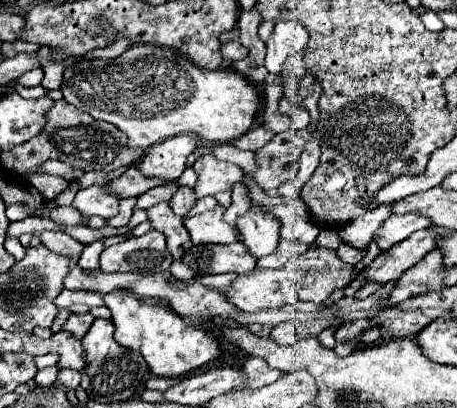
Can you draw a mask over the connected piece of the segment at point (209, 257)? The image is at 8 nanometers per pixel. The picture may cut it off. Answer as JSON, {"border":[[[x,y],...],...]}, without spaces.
{"border":[[[241,241],[231,245],[191,245],[181,261],[195,271],[195,277],[217,273],[245,273],[255,267],[255,257]]]}

